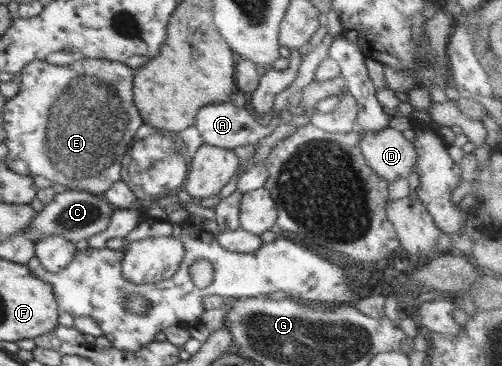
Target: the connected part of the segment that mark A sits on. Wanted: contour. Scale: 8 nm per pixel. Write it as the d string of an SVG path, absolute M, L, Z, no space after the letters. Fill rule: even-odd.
M231 102L216 103L199 108L195 118L195 127L200 131L206 144L225 149L256 145L272 132L272 126L258 119L249 108L237 107Z

